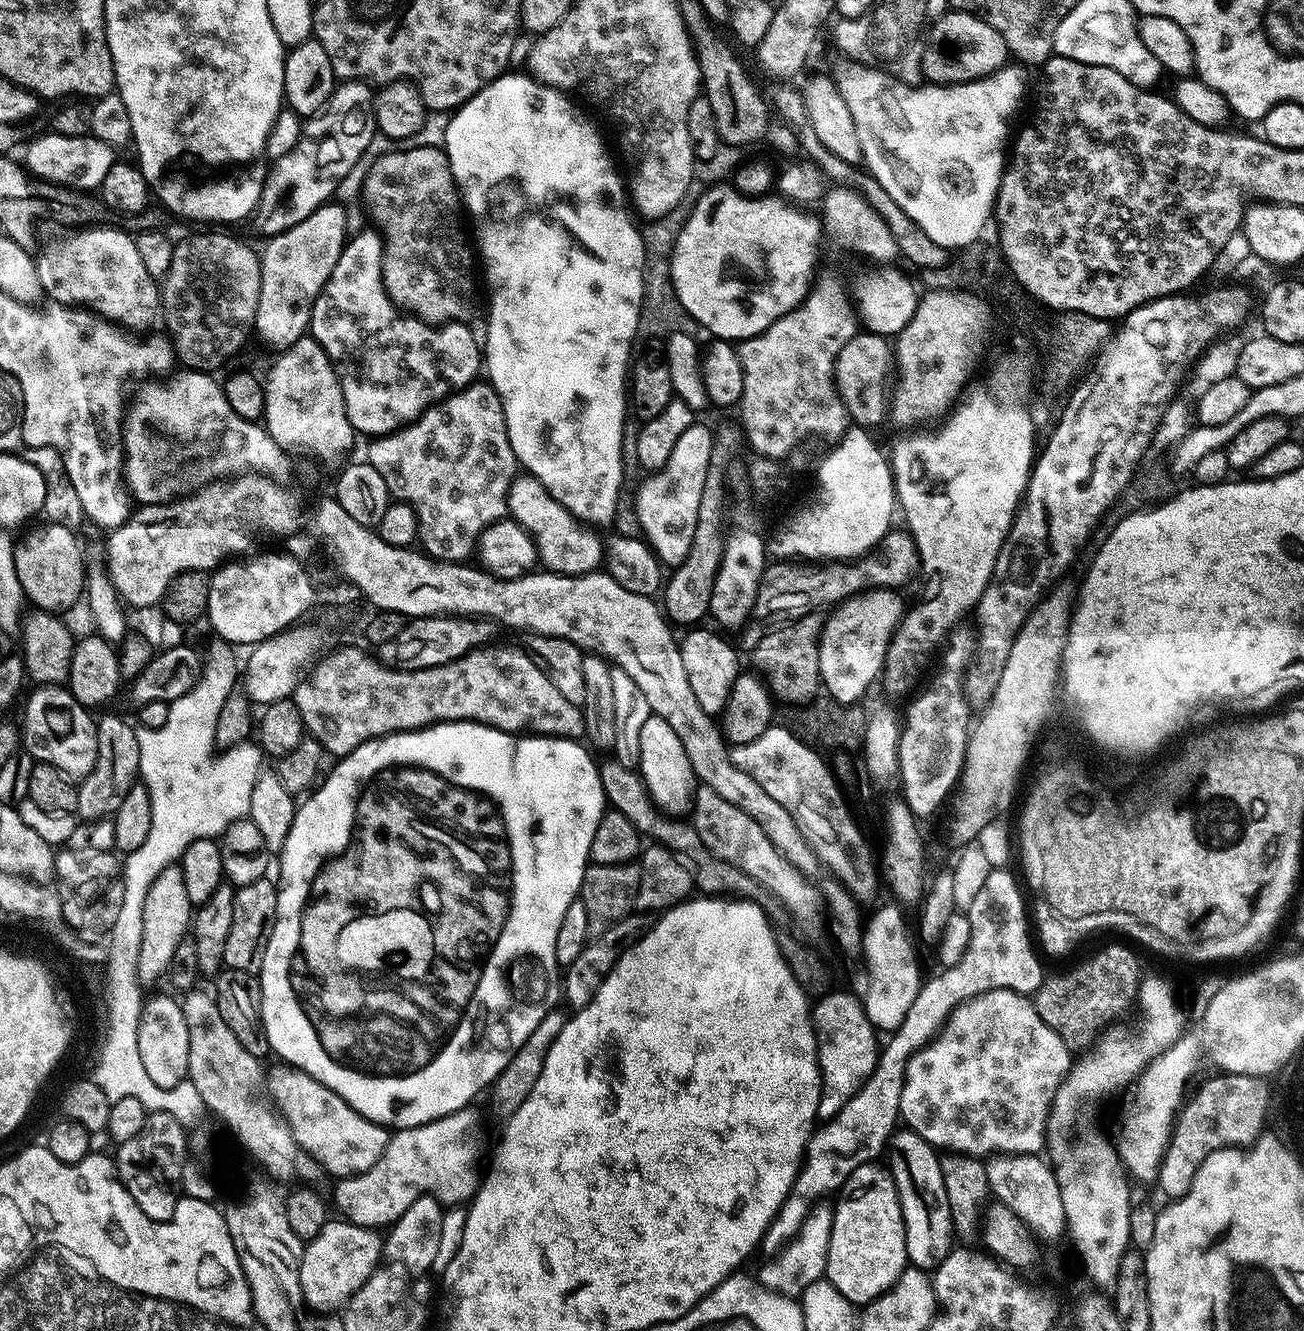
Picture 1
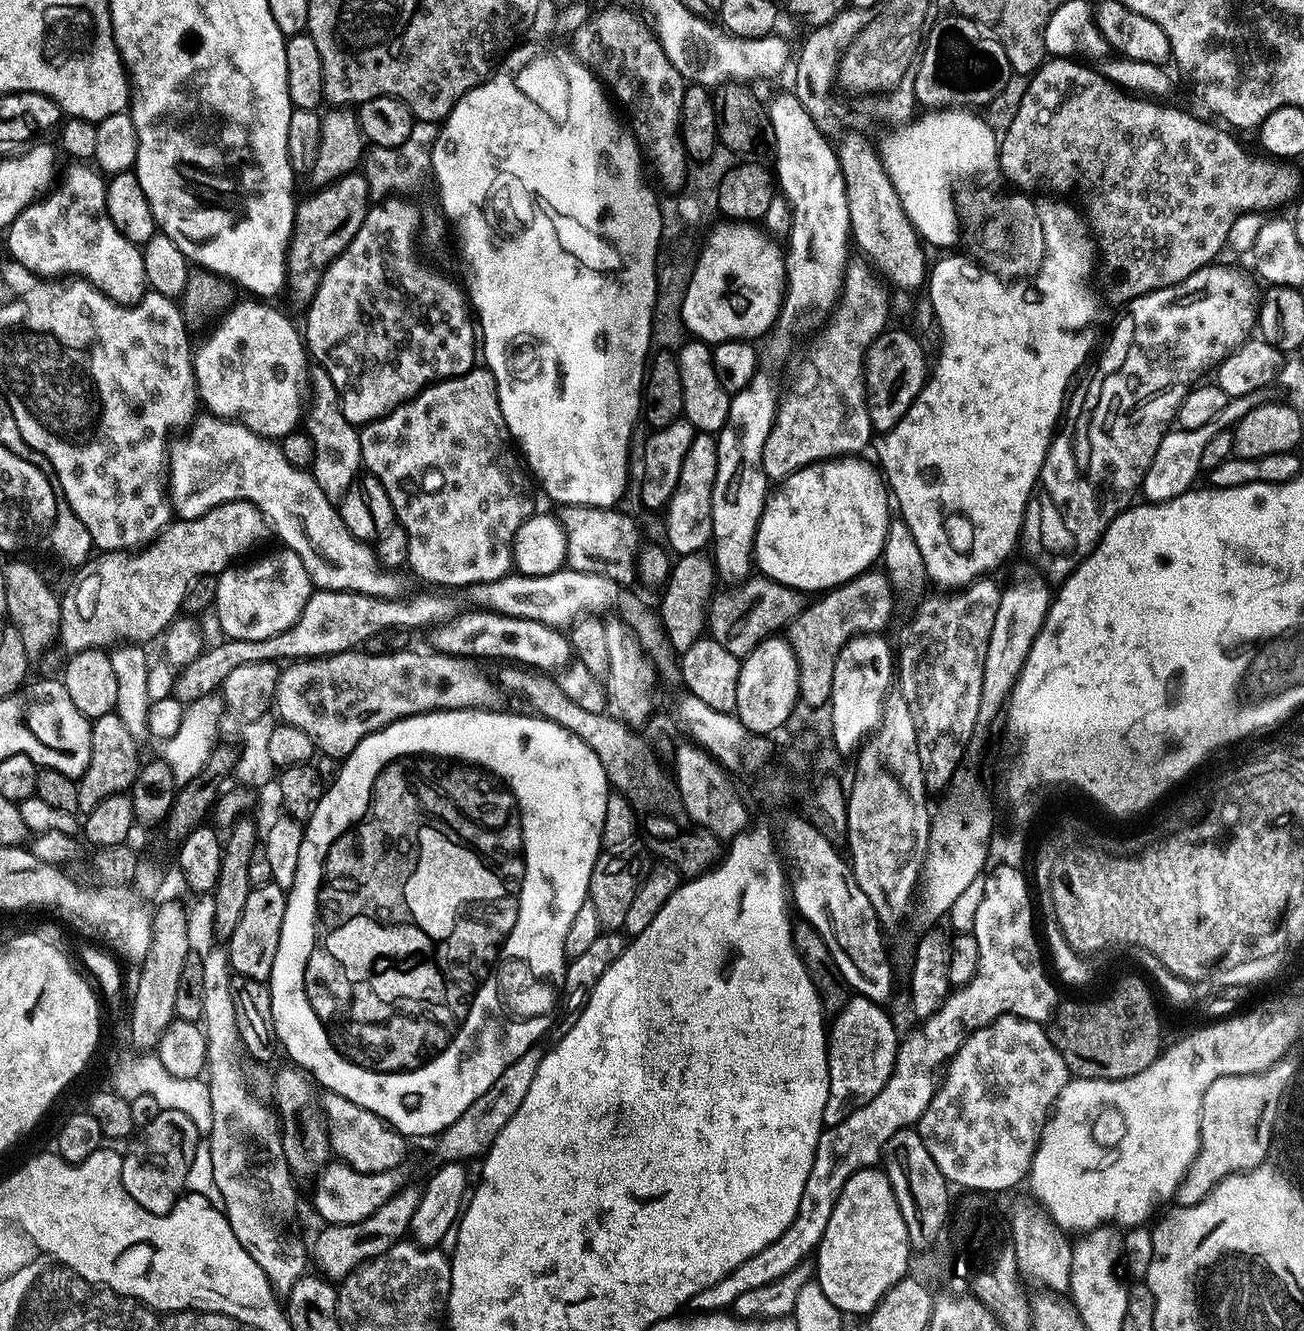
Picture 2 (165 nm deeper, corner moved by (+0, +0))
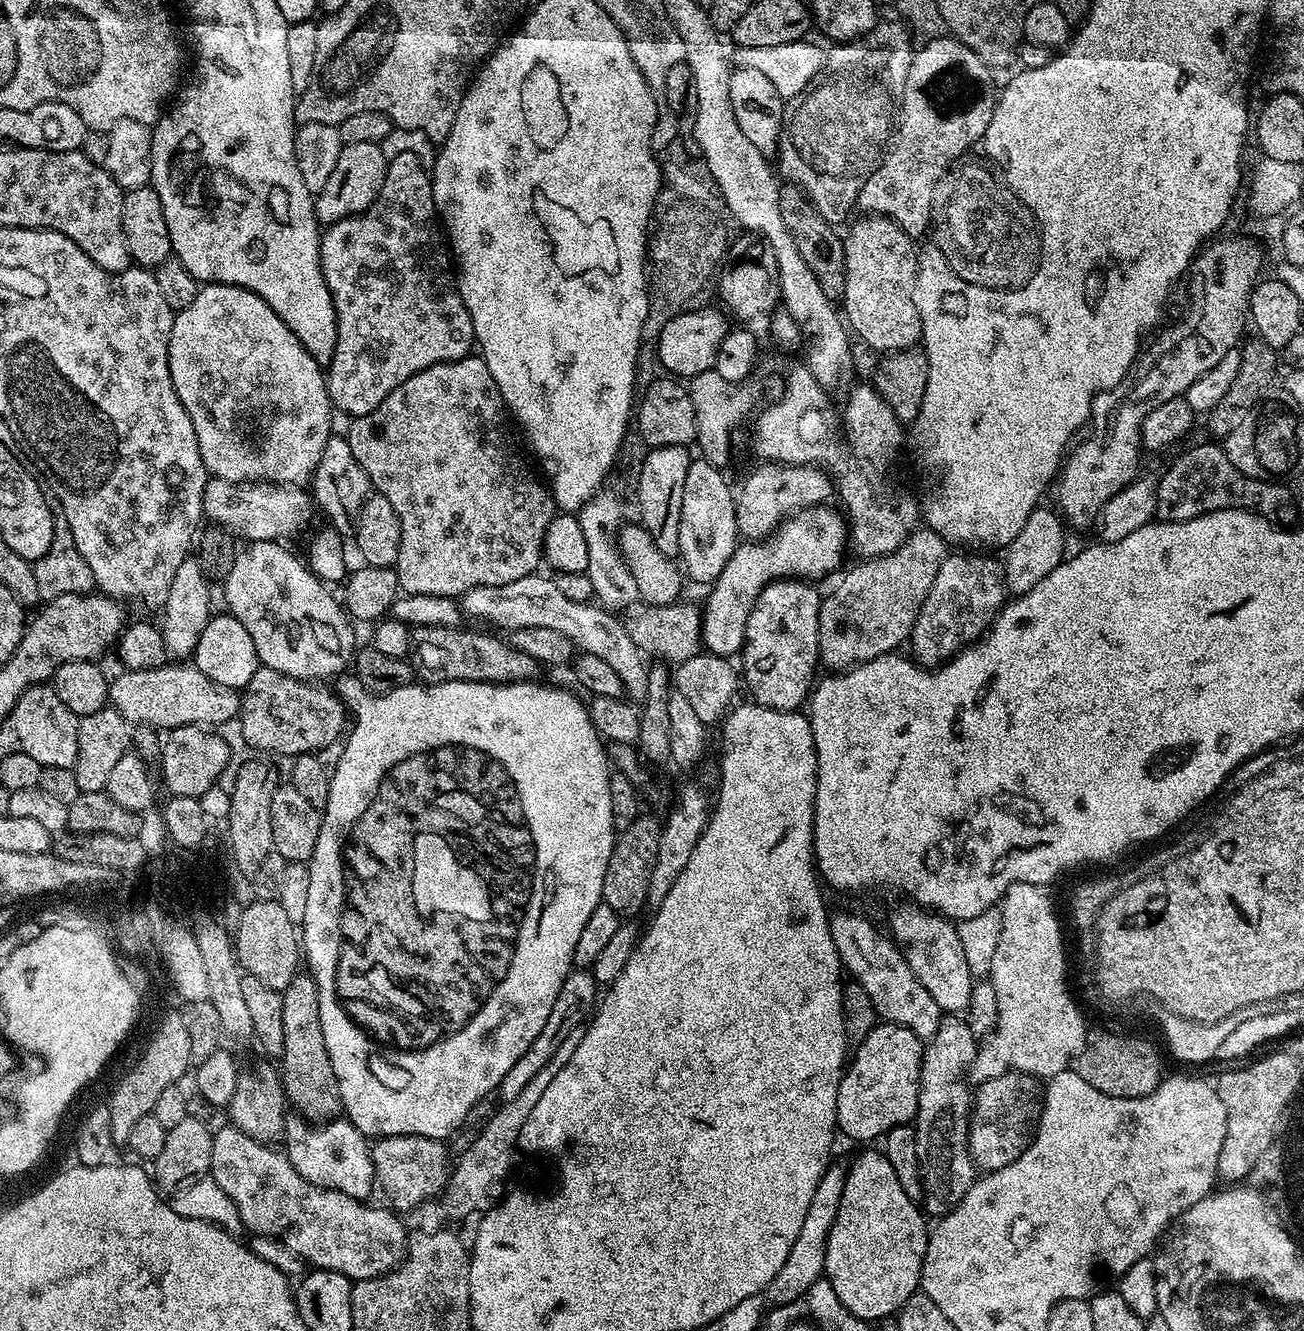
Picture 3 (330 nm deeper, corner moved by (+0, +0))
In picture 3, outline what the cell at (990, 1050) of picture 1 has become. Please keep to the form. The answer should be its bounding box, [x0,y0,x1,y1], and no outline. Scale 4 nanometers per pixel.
[968,1072,1041,1173]

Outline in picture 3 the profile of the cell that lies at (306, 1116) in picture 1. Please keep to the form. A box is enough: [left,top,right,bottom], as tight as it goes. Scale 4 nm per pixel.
[371,1136,450,1214]

